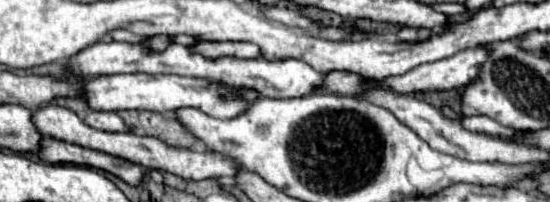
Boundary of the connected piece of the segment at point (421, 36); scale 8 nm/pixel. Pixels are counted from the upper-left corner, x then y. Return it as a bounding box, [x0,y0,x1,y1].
[397,29,433,43]

